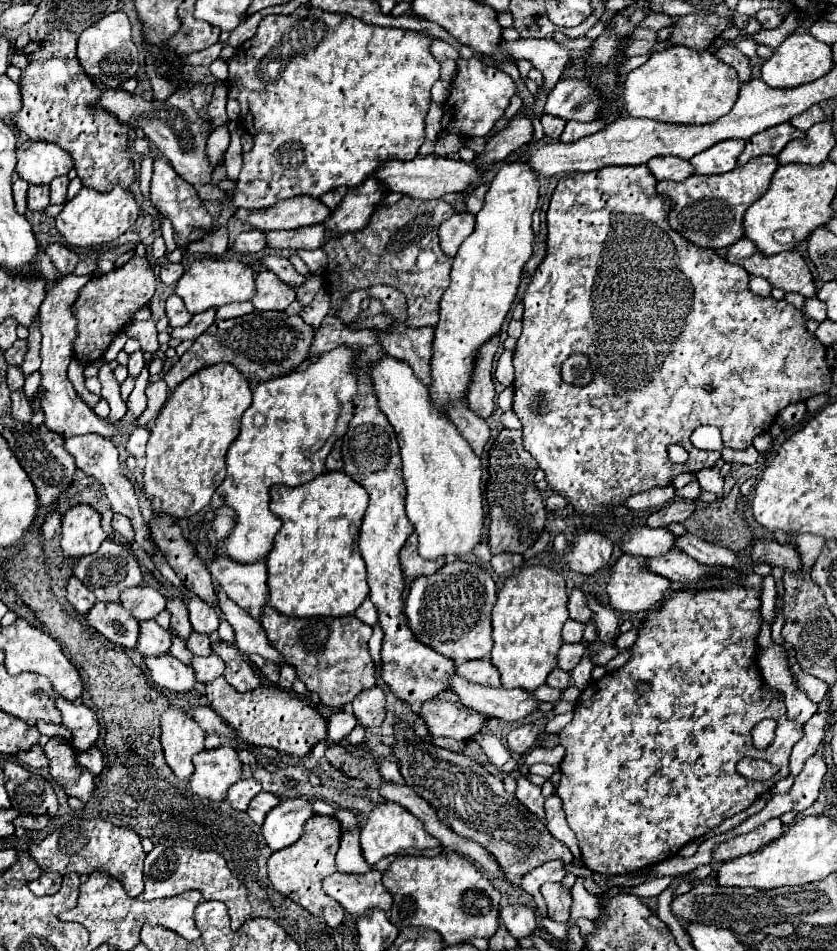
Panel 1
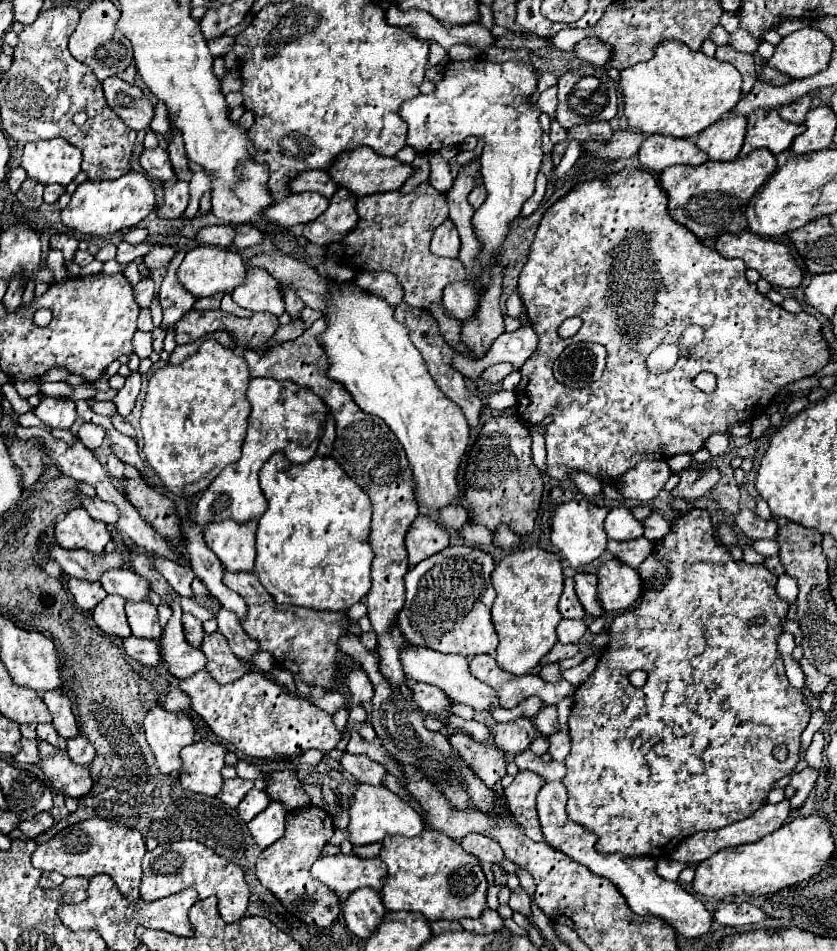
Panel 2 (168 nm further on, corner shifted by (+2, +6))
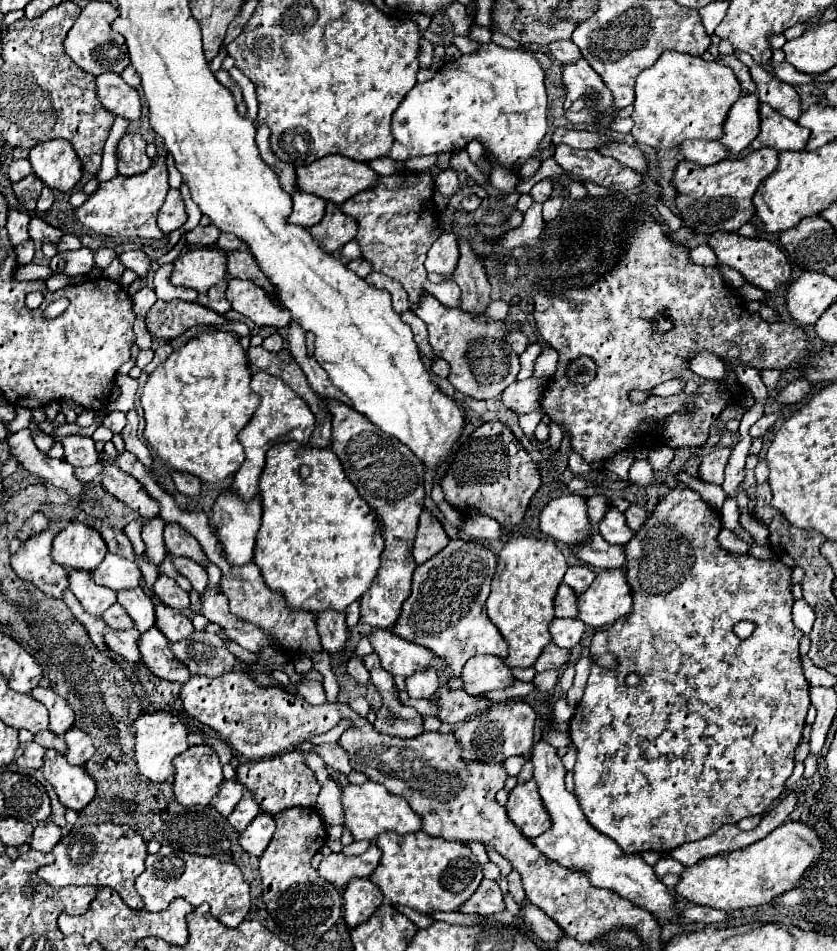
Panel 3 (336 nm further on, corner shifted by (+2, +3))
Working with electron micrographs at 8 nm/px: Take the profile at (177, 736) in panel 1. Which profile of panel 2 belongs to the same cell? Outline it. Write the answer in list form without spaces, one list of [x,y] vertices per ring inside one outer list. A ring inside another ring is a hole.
[[[154,706],[144,716],[146,740],[162,774],[176,774],[182,766],[180,750],[194,742],[194,724],[184,712],[166,712]]]

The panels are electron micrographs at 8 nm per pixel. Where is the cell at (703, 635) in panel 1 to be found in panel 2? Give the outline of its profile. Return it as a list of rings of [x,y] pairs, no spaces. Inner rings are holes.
[[[692,508],[686,514],[678,514],[672,522],[672,528],[664,540],[654,542],[656,552],[640,564],[640,578],[642,578],[642,594],[634,608],[618,614],[610,626],[608,634],[610,640],[602,650],[602,656],[598,660],[596,670],[588,676],[586,682],[582,682],[576,688],[574,694],[574,706],[572,714],[568,718],[568,730],[572,738],[572,750],[566,758],[568,774],[562,780],[568,790],[568,816],[576,820],[586,830],[594,832],[598,836],[596,850],[604,854],[624,854],[624,856],[652,856],[652,858],[666,858],[672,854],[676,844],[680,844],[684,838],[702,832],[702,830],[720,830],[728,824],[734,824],[738,820],[744,820],[752,816],[768,798],[770,790],[774,790],[774,782],[784,778],[792,772],[794,764],[800,758],[800,734],[804,732],[808,720],[810,720],[810,706],[806,704],[806,698],[802,692],[794,686],[790,686],[786,672],[784,672],[784,660],[782,654],[776,648],[778,636],[784,632],[782,622],[788,614],[788,602],[782,600],[776,594],[776,576],[764,568],[762,564],[748,564],[744,560],[736,562],[728,548],[720,544],[714,536],[712,518],[706,508]],[[756,616],[764,616],[766,624],[762,626],[750,626],[750,620]],[[632,670],[644,670],[648,674],[648,682],[642,688],[634,688],[628,682],[628,674]],[[776,744],[786,744],[790,754],[784,762],[778,762],[772,756],[772,748]]]

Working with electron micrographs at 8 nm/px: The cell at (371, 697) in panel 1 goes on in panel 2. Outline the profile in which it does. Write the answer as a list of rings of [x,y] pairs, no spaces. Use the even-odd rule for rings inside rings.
[[[360,668],[348,672],[346,684],[348,684],[348,688],[350,688],[352,704],[354,704],[354,706],[358,706],[358,704],[366,704],[366,702],[372,700],[372,696],[374,696],[374,688],[372,688],[368,676],[366,676]]]

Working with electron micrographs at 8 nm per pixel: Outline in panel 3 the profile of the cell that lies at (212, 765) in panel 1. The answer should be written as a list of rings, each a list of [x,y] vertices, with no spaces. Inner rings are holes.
[[[192,745],[174,759],[174,795],[182,805],[208,805],[218,795],[222,765],[210,745]]]

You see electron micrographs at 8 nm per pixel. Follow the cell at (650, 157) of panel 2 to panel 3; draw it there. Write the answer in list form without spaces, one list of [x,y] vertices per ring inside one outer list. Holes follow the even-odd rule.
[[[688,139],[680,143],[678,149],[684,159],[700,165],[714,165],[728,155],[728,151],[724,151],[724,147],[720,147],[718,141],[704,141],[704,139],[694,139],[694,141]]]

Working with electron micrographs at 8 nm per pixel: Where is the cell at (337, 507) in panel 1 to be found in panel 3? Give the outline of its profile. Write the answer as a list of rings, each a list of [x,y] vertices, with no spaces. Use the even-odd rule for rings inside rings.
[[[282,443],[268,451],[266,467],[260,477],[262,499],[262,527],[256,537],[254,563],[260,567],[264,583],[284,595],[290,609],[302,609],[310,613],[318,611],[346,611],[348,605],[358,601],[372,585],[384,539],[378,519],[356,487],[346,479],[338,457],[332,449],[300,447],[298,443]]]

